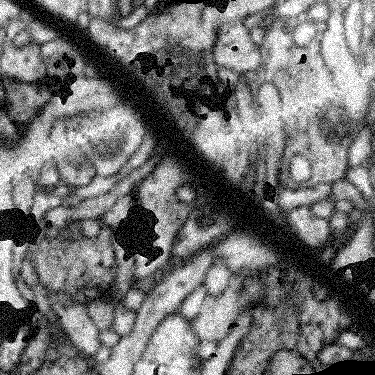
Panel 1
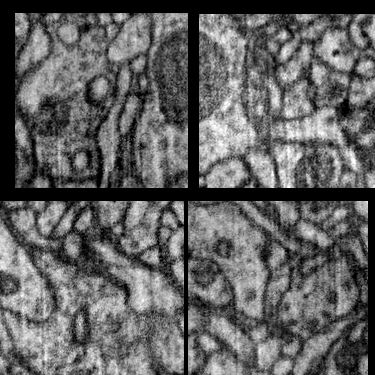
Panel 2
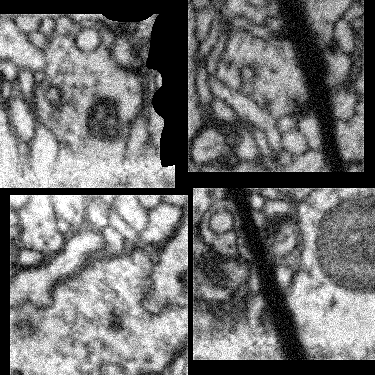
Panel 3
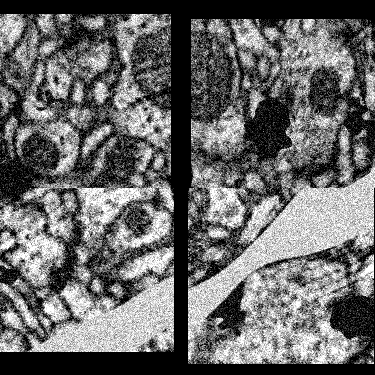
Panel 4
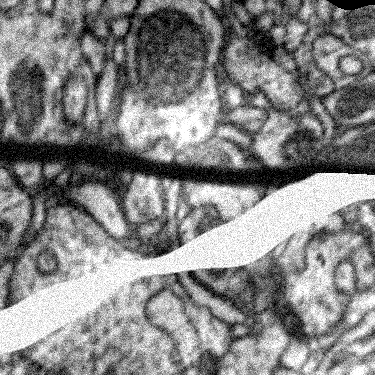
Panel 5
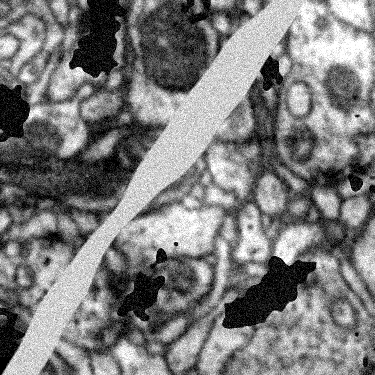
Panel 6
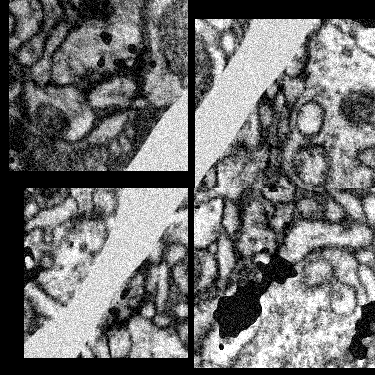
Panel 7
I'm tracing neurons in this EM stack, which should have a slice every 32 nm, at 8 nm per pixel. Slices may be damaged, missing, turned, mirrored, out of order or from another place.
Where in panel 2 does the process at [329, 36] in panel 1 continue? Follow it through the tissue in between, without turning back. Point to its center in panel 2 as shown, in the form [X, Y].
[38, 46]

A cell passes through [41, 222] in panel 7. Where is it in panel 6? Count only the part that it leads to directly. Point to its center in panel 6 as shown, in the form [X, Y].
[46, 225]

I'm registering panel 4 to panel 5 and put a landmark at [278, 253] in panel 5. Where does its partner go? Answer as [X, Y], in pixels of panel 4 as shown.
[75, 213]

